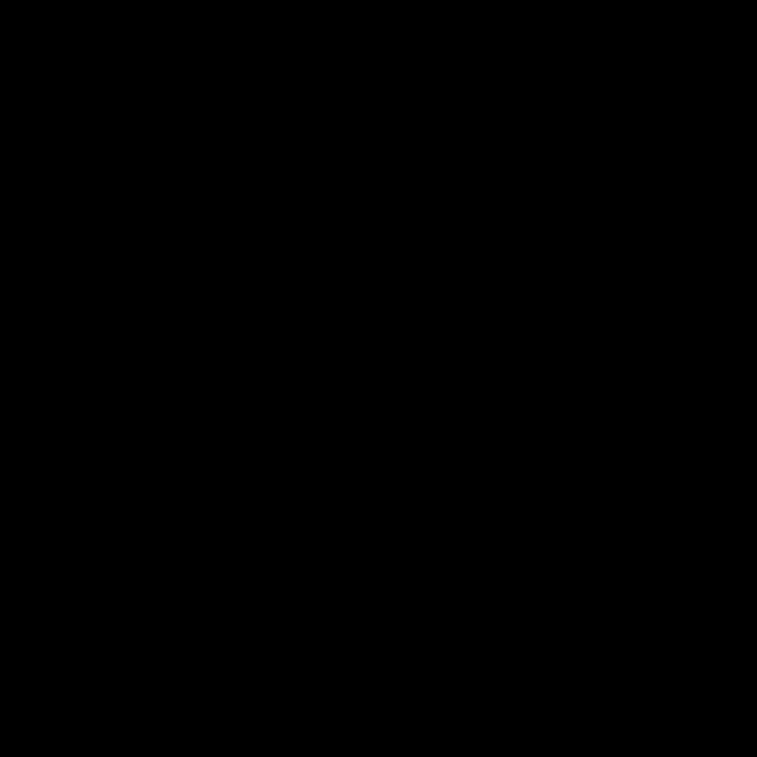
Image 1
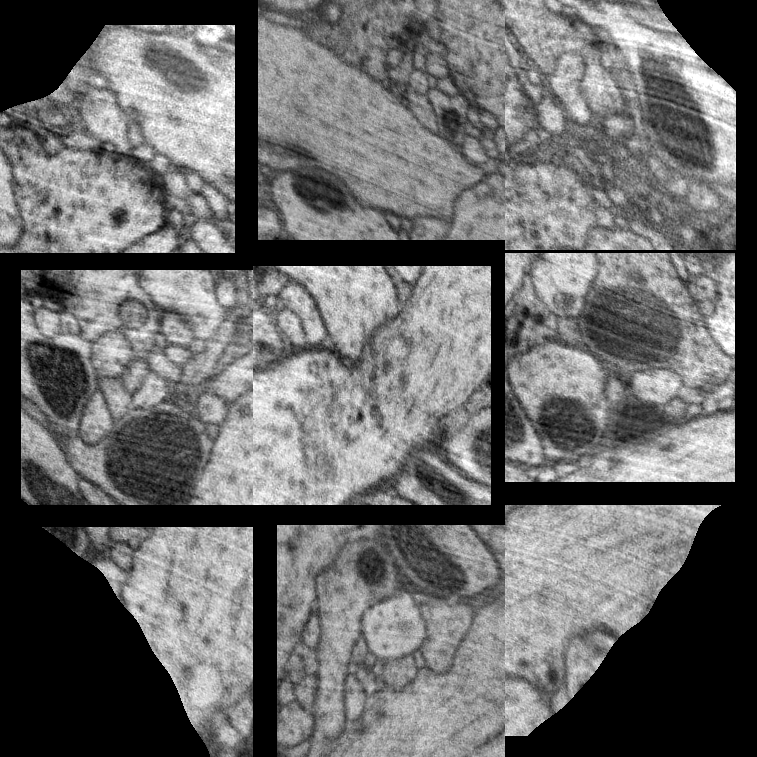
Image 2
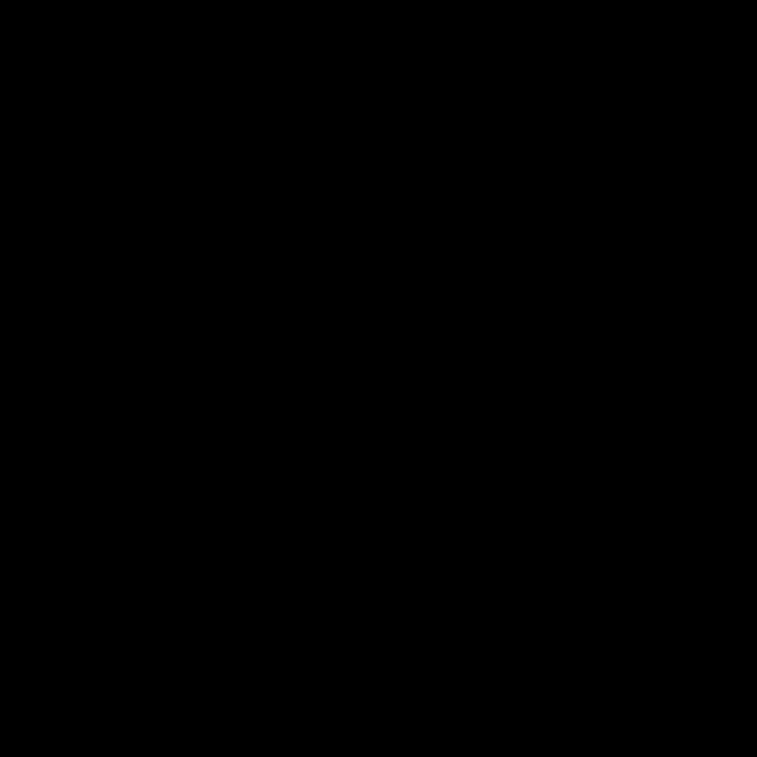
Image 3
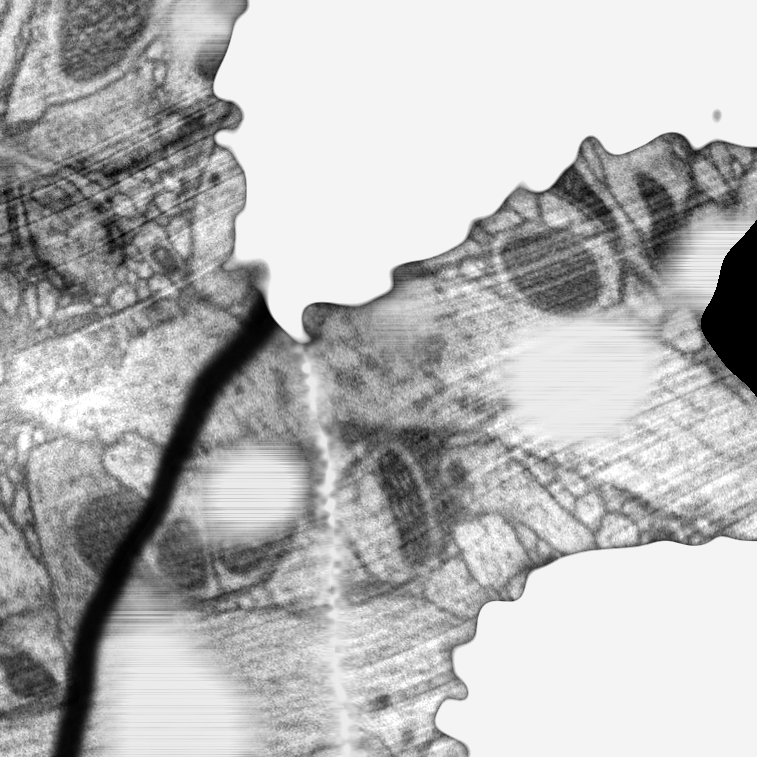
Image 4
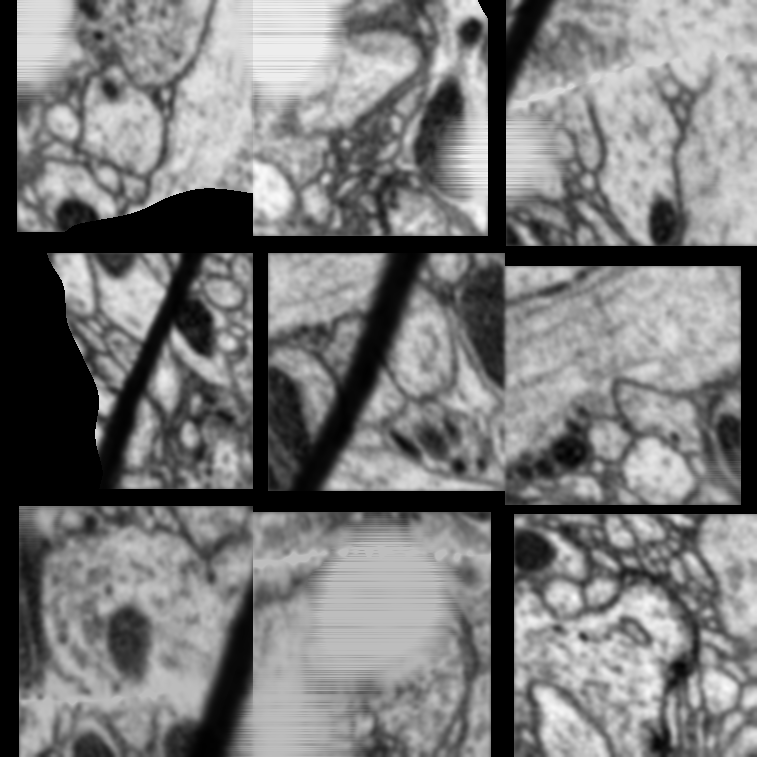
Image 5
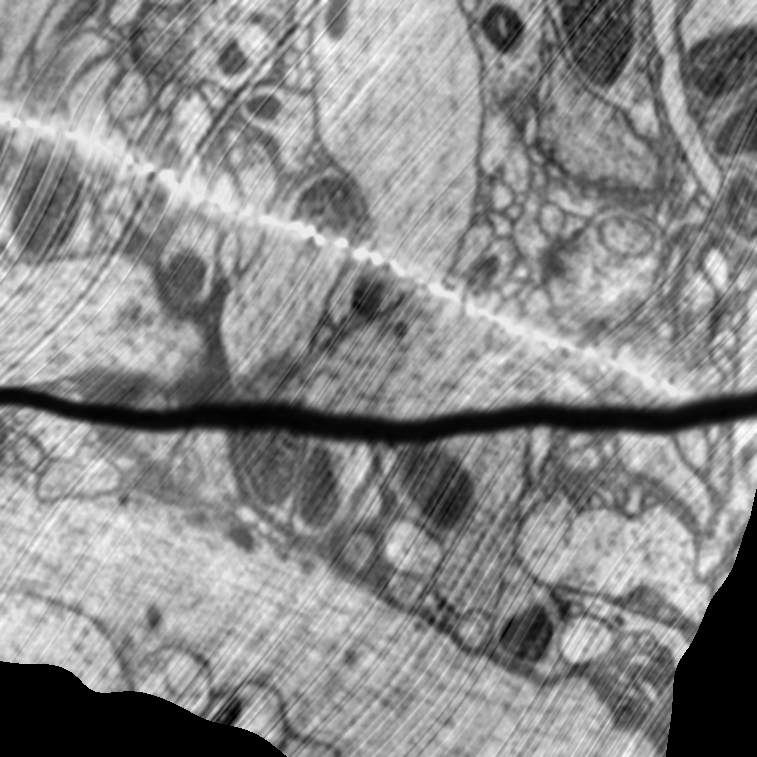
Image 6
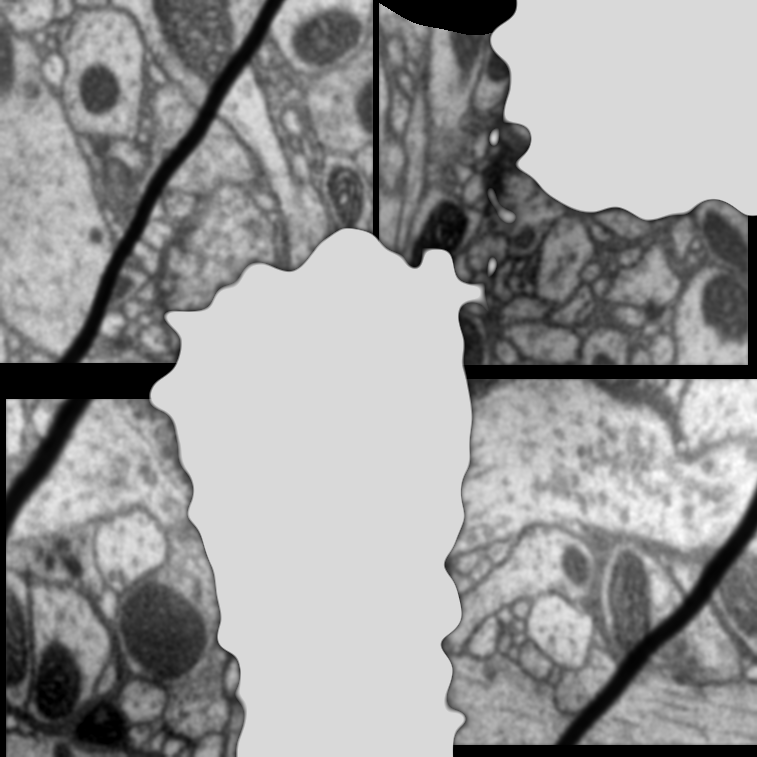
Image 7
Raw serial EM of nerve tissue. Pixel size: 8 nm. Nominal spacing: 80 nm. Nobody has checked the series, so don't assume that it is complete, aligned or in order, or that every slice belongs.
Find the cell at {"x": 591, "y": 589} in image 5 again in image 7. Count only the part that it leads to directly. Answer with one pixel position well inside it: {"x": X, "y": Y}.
{"x": 628, "y": 224}

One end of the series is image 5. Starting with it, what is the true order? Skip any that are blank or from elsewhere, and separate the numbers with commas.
5, 2, 7, 4, 6

